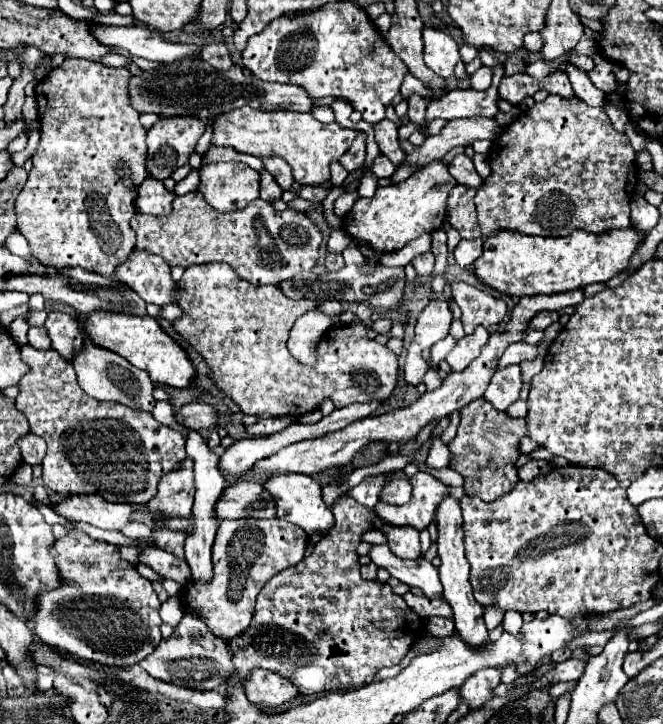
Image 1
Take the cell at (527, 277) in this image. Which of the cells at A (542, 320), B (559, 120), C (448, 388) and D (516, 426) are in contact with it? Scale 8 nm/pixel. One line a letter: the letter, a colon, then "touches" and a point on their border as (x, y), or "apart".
A: apart
B: touches (555, 236)
C: touches (547, 294)
D: apart

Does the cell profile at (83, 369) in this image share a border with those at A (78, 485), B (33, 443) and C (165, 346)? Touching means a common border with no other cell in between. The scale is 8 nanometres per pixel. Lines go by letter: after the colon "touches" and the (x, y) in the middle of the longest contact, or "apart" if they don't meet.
A: touches (103, 400)
B: apart
C: touches (121, 356)

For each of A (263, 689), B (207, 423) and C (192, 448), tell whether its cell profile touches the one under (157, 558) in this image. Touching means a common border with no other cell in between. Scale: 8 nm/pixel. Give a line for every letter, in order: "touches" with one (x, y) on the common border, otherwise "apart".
A: apart
B: apart
C: touches (189, 568)

